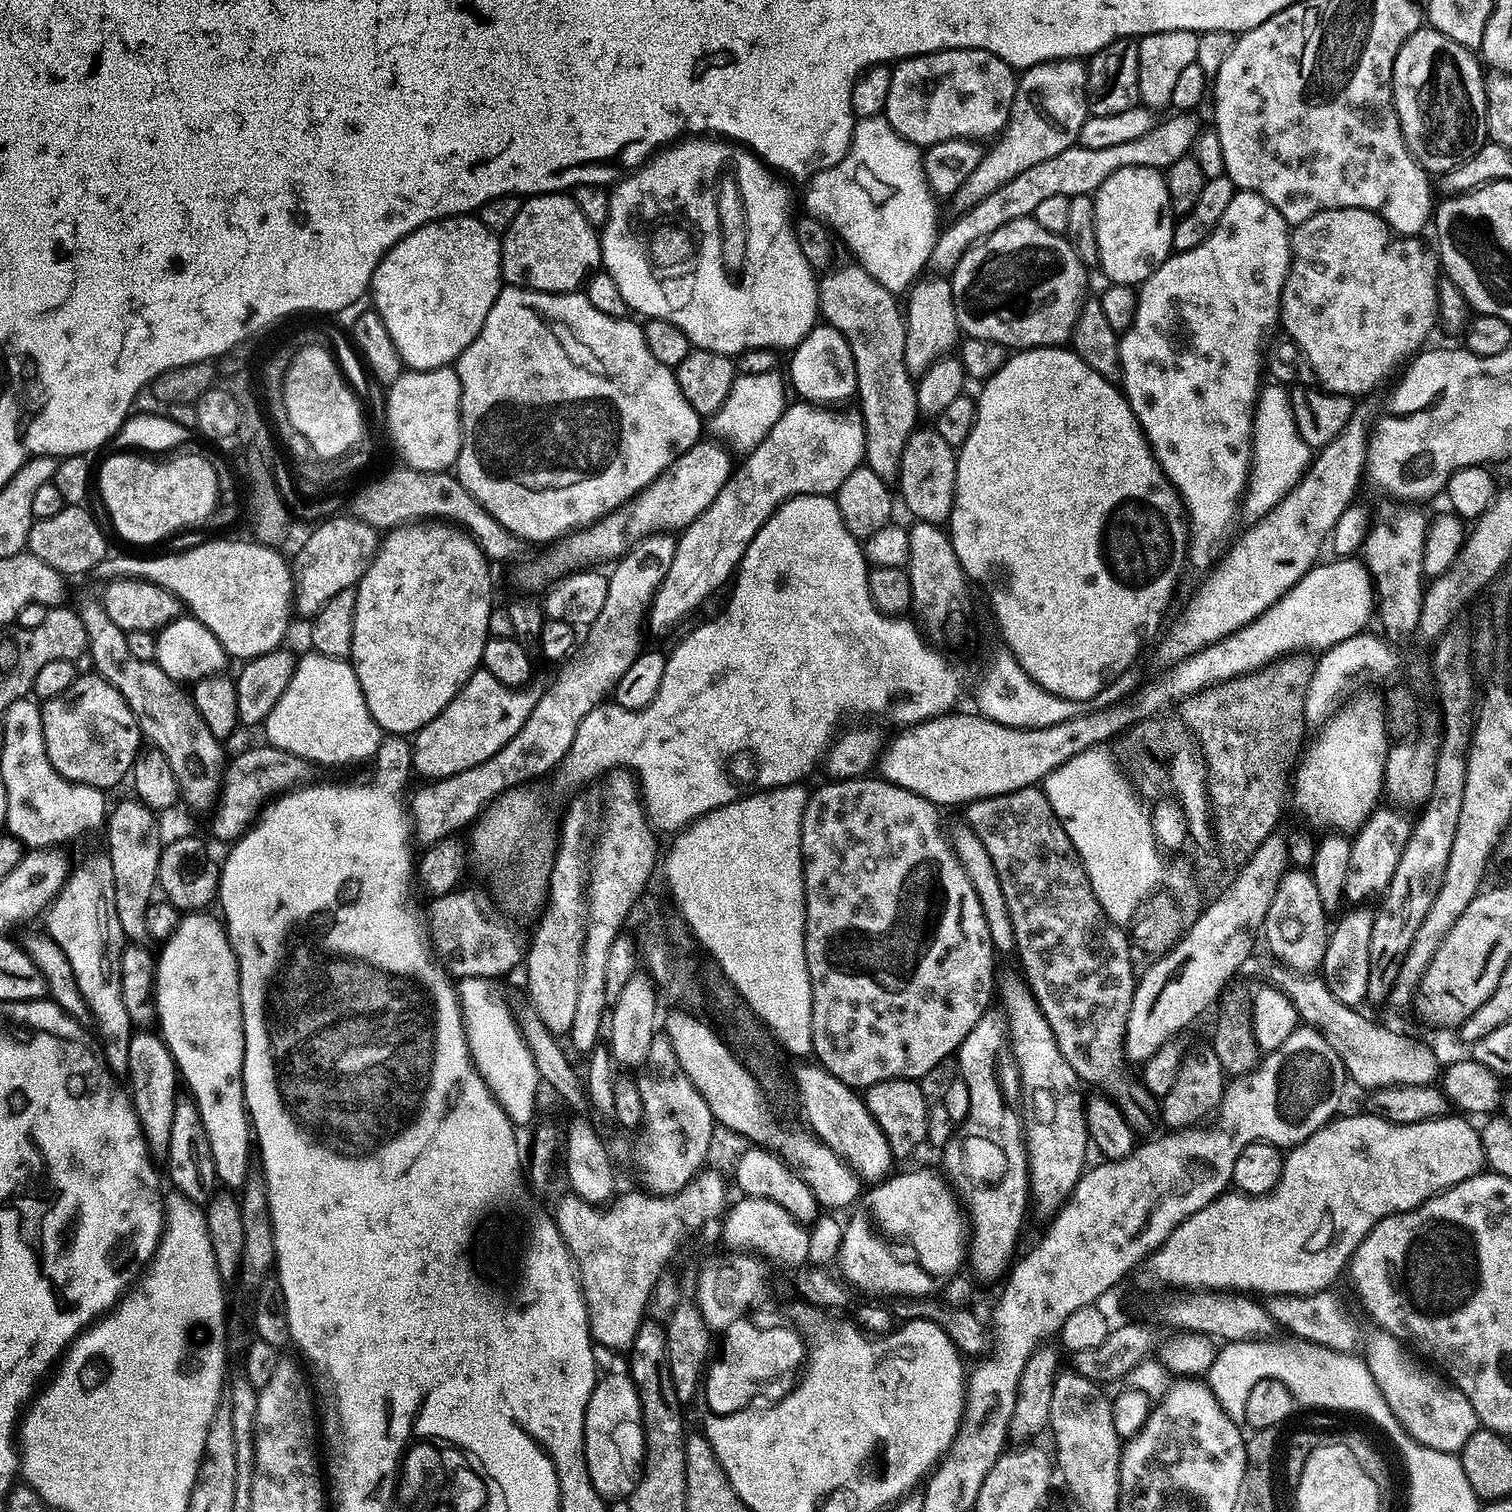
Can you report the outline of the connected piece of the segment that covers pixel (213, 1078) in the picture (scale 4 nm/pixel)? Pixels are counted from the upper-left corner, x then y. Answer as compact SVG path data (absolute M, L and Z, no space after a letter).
M192 910L181 919L171 936L163 941L156 962L154 1016L160 1020L159 1035L176 1060L178 1076L188 1083L187 1091L195 1101L205 1127L216 1180L228 1190L243 1189L250 1180L248 1163L254 1160L254 1133L244 1107L244 1015L240 1005L240 965L228 941L227 931L208 910Z

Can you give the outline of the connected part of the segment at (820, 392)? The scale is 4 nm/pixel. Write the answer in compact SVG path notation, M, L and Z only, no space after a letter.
M823 322L817 323L815 328L811 328L806 334L806 338L802 338L802 342L791 349L792 356L792 380L790 376L790 384L796 387L796 392L801 401L811 402L816 406L836 406L839 400L848 400L857 395L856 391L856 367L854 366L854 358L850 346L846 342L846 338L837 328L833 328L830 324Z

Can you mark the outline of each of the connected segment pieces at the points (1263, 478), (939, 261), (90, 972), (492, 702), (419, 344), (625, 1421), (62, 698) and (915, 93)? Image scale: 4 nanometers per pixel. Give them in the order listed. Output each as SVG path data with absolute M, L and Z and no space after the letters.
M1279 382L1265 383L1252 420L1252 470L1242 497L1243 519L1245 516L1248 522L1255 522L1274 510L1274 506L1278 506L1278 502L1282 502L1303 478L1313 459L1313 449L1298 434L1289 389Z
M1174 114L1165 124L1157 123L1152 131L1134 142L1122 142L1119 146L1105 148L1081 148L1073 146L1062 150L1062 154L1054 154L1054 158L1046 158L1046 162L1038 162L1038 166L1030 166L1030 170L1022 170L1010 182L998 186L992 194L984 198L972 208L965 208L959 213L960 217L941 231L936 238L936 245L932 251L931 263L937 264L939 271L951 273L956 263L979 240L984 239L994 230L998 230L1006 222L1023 220L1035 213L1038 202L1055 196L1087 196L1095 193L1096 189L1114 174L1123 168L1159 168L1166 170L1178 158L1189 155L1192 144L1198 135L1196 116L1192 114Z
M73 871L59 896L43 913L42 921L48 927L46 936L62 948L62 954L66 954L66 958L70 958L78 990L82 990L95 1023L100 1024L106 1036L104 1048L102 1047L103 1059L113 1073L124 1074L128 1070L128 1043L134 1031L134 1023L130 1014L126 1014L126 1005L122 1003L122 982L112 980L104 976L104 972L100 972L100 938L92 936L96 926L96 906L86 906L86 902L96 902L96 898L88 894L82 876Z
M478 670L460 687L458 694L438 715L415 733L412 766L429 781L445 780L462 770L470 770L486 758L498 754L502 746L522 730L534 710L538 692L532 686L507 688L494 674Z
M475 215L448 216L406 234L380 259L370 285L371 307L390 330L390 338L409 369L421 372L451 365L474 342L502 287L501 243L501 237L482 226Z
M596 1344L592 1349L599 1379L592 1391L584 1415L584 1457L590 1482L605 1501L631 1496L644 1469L644 1419L640 1413L640 1396L632 1381L632 1370L619 1351Z
M77 675L63 694L43 701L42 734L46 754L60 776L74 784L109 790L123 776L127 777L137 763L136 751L140 748L142 733L122 693L103 676L91 675Z
M945 48L928 56L909 56L892 68L890 94L886 94L883 115L899 136L914 145L927 146L947 140L975 141L975 136L1003 133L1012 103L1016 100L1017 73L1002 58L981 48Z

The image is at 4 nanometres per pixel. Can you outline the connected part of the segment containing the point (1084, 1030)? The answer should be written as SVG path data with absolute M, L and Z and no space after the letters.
M1033 786L1007 792L1001 796L987 796L981 800L974 800L967 805L966 811L968 811L967 827L972 829L974 835L982 842L982 846L986 846L986 854L990 854L990 862L994 862L998 882L1002 882L1002 894L1006 898L1006 906L1010 910L1010 922L1014 926L1014 938L1016 939L1014 950L1016 954L1020 954L1020 964L1024 967L1022 974L1026 979L1027 987L1046 1018L1046 1022L1058 1042L1058 1050L1062 1050L1066 1062L1070 1062L1070 1066L1085 1085L1100 1084L1103 1080L1114 1075L1119 1070L1120 1063L1125 1063L1126 1060L1124 1055L1126 1026L1128 1025L1130 1006L1138 983L1138 972L1136 976L1135 970L1132 969L1132 952L1128 949L1128 936L1124 933L1127 931L1121 925L1116 924L1112 917L1102 910L1098 898L1092 893L1092 887L1088 881L1088 870L1080 861L1074 842L1070 842L1064 826L1060 824L1060 819L1054 814L1048 795L1039 787Z

